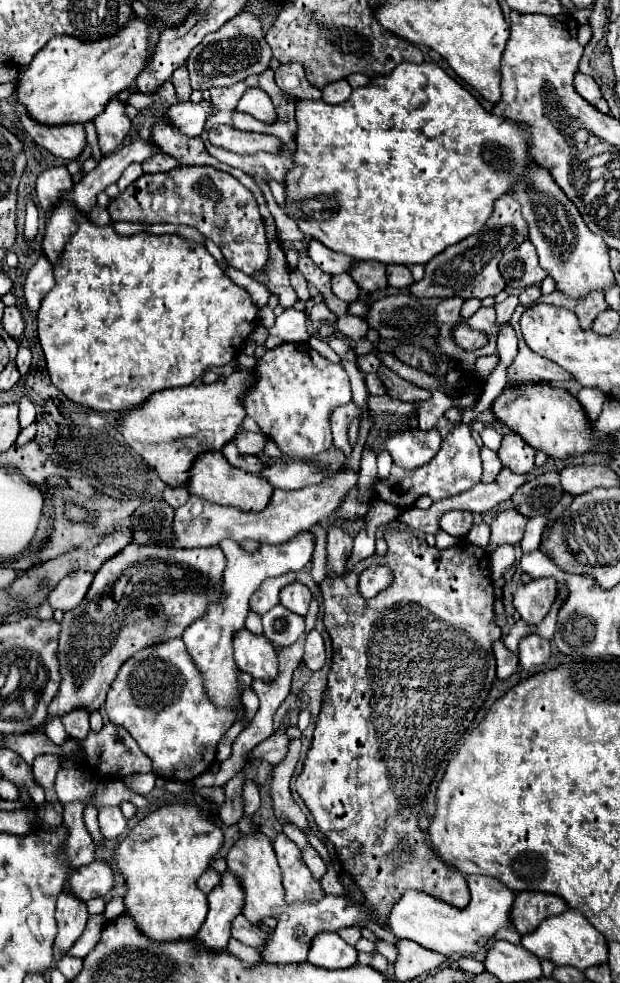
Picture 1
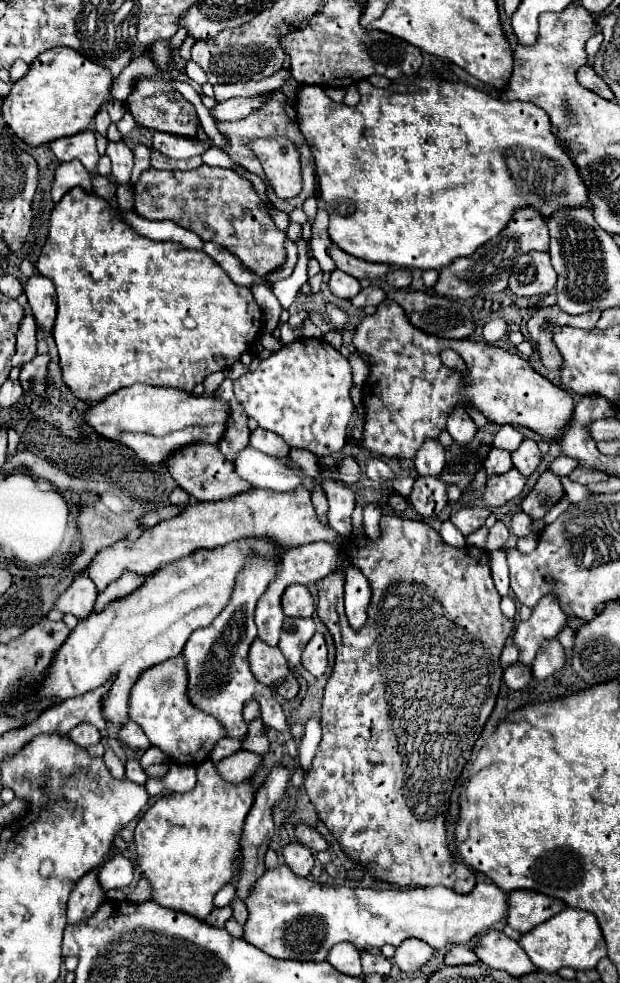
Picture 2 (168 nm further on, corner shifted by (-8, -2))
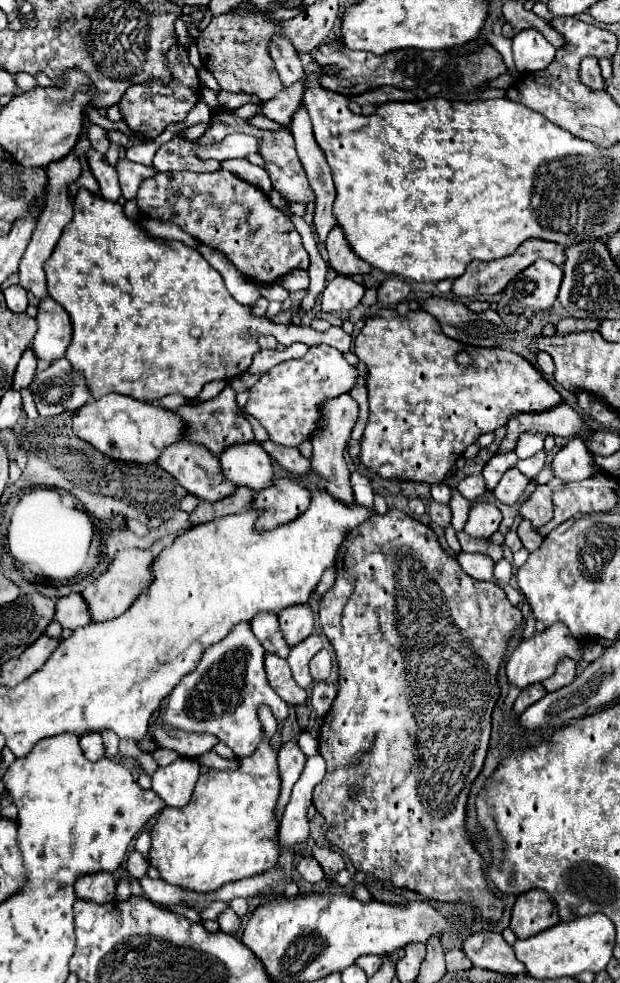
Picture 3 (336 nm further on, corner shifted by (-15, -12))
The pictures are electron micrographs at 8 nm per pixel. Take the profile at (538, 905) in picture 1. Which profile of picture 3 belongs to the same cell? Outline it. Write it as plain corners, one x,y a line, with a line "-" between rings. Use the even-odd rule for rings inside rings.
531,890
517,896
513,914
511,914
511,930
517,938
531,938
559,922
559,914
555,902
545,890

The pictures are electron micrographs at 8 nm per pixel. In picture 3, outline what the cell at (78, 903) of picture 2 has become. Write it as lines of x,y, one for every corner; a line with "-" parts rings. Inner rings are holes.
97,872
97,874
85,874
75,880
75,892
83,900
93,902
111,902
115,900
115,886
117,880
111,872

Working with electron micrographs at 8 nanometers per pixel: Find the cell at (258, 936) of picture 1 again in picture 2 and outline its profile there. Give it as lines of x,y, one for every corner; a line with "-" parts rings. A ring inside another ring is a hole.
234,898
234,900
232,900
232,906
234,906
234,920
236,920
240,926
244,926
244,924
246,924
246,920
248,920
246,904
244,904
244,902
240,902
238,898

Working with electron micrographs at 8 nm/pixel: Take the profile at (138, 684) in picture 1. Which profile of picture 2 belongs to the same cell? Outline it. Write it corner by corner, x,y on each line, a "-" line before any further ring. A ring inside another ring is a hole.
182,654
176,658
164,660
160,664
154,664
138,676
138,680
134,682
134,686
128,694
128,716
130,716
130,720
134,720
144,730
144,734
150,738
152,746
160,748
168,756
168,760
172,760
176,764
184,764
184,766
196,768
202,762
208,762
210,752
216,746
216,742
226,738
224,726
216,718
212,718
212,714
202,712
200,708
196,708
190,702
190,698
188,698
188,670
186,670
186,660

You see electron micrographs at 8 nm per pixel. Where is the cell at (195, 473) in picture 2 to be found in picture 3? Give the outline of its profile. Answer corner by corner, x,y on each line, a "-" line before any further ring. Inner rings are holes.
179,440
161,452
161,456
157,458
157,464
163,470
167,470
171,476
175,476
177,482
187,492
199,496
201,500
215,502
215,500
221,500
223,496
229,496
235,490
235,486
229,480
223,480
223,472
219,472
217,456
211,456
211,452
207,452
207,448
203,448
201,444
191,444
189,440

